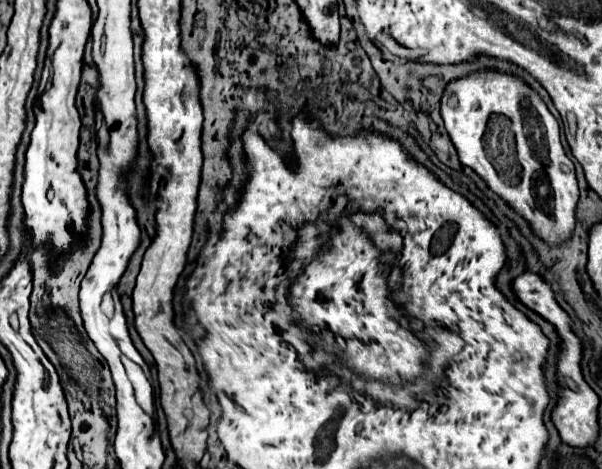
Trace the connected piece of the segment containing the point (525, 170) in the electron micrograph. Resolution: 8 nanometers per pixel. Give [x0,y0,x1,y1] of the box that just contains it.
[441,69,579,245]

